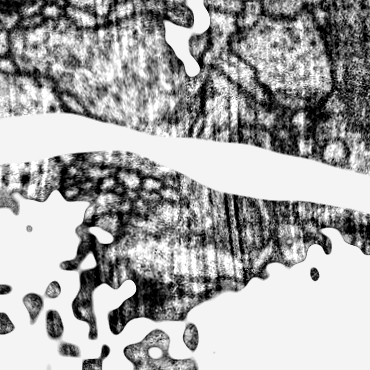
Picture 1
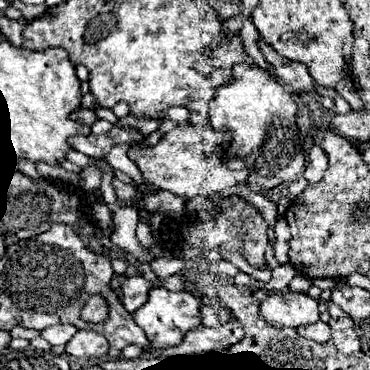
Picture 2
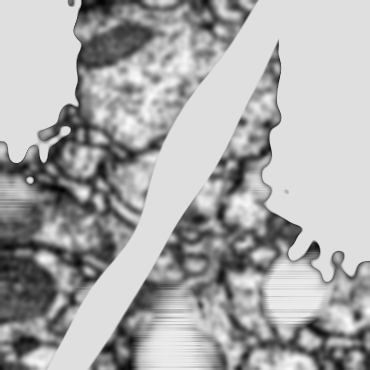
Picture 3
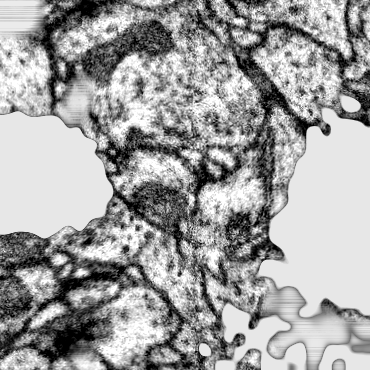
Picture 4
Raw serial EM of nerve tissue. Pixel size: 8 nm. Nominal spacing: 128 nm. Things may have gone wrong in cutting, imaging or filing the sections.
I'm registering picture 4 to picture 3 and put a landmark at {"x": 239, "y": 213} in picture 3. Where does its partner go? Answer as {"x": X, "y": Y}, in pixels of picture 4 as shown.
{"x": 208, "y": 203}

